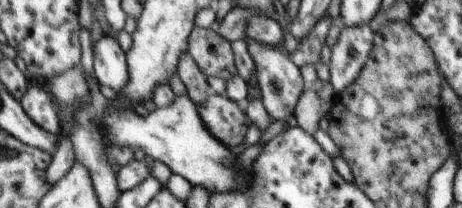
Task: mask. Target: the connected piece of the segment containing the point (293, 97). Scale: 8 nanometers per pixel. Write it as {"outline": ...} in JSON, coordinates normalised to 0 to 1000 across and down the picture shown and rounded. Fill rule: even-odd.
{"outline":[[[537,192],[532,212],[541,274],[552,303],[558,413],[567,447],[567,500],[580,558],[591,587],[621,587],[623,567],[639,548],[643,500],[656,486],[656,447],[662,438],[665,404],[654,375],[652,337],[632,298],[626,260],[597,240],[591,216],[563,212],[554,192]]]}

